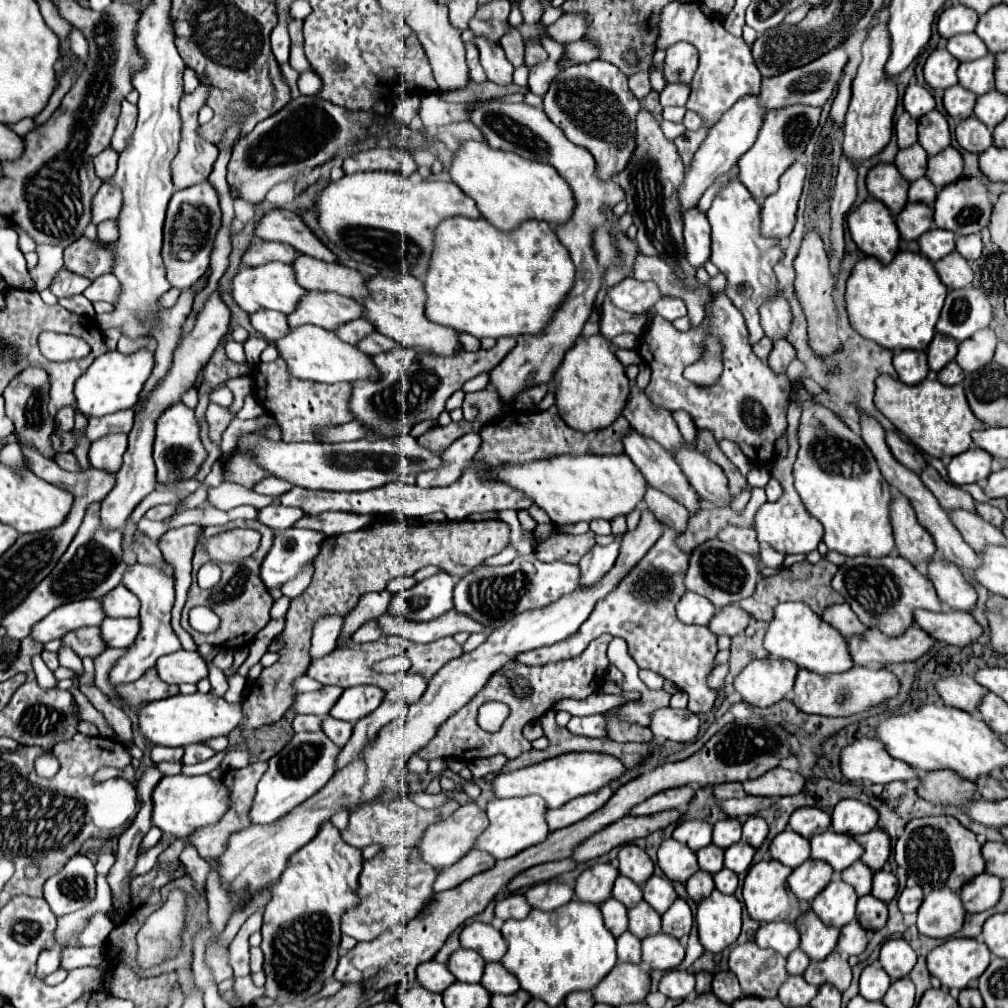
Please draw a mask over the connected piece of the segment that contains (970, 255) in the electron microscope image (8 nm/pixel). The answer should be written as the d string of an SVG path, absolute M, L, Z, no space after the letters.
M970 235L970 237L958 237L958 245L956 245L956 251L968 259L968 261L974 261L980 257L982 253L982 239L980 235Z

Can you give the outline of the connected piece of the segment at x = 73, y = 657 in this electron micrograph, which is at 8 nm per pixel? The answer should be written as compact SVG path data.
M62 647L58 653L60 653L60 665L74 669L74 671L78 673L78 677L82 677L82 675L84 675L84 665L82 665L82 659L80 659L80 657L78 657L72 649Z

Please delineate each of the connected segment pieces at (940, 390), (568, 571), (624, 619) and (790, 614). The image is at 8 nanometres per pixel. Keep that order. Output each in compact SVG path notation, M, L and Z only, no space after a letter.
M882 375L876 381L876 407L894 423L894 427L904 433L914 445L932 457L960 455L970 449L970 433L984 429L986 425L974 417L968 407L962 385L942 385L938 379L926 379L918 385L906 385L890 375Z
M530 553L524 557L516 557L510 565L482 567L474 573L464 575L454 589L454 607L458 609L458 613L466 613L480 625L488 629L498 629L518 613L544 607L558 597L574 591L578 587L578 577L578 565L570 565L564 561L542 563L534 557L534 553Z
M666 523L662 537L656 545L644 555L644 559L626 575L626 579L602 601L596 603L590 617L580 625L580 629L564 641L558 641L550 647L538 647L526 653L520 653L516 659L526 665L546 665L562 659L580 655L588 643L604 633L622 637L628 643L628 653L640 669L650 669L664 679L676 683L676 687L690 697L692 713L706 713L716 701L716 691L708 689L706 675L714 669L714 655L718 653L716 635L706 627L684 625L676 619L674 605L680 601L684 589L684 573L688 569L688 555L678 547L678 531L668 529Z
M778 603L774 607L774 617L764 635L764 649L772 659L788 659L800 669L808 669L818 675L842 673L852 667L852 657L846 649L844 637L804 603Z

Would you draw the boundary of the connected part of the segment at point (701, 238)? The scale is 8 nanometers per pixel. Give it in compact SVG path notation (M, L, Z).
M698 209L684 213L684 247L686 259L694 269L710 259L710 223Z

